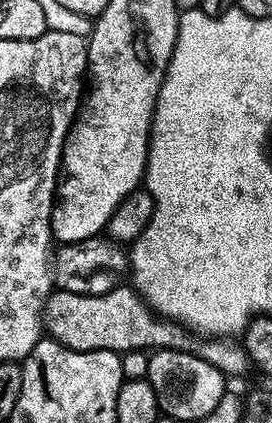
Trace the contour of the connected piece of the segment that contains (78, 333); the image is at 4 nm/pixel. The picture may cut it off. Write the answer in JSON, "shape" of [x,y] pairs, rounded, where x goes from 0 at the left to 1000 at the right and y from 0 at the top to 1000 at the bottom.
{"shape":[[[206,681],[158,728],[169,794],[268,830],[415,830],[441,839],[493,825],[680,830],[724,839],[724,849],[754,849],[754,858],[783,858],[835,896],[926,879],[915,839],[875,804],[835,792],[750,792],[629,749],[588,749],[493,681],[460,681],[371,697],[268,695]]]}

